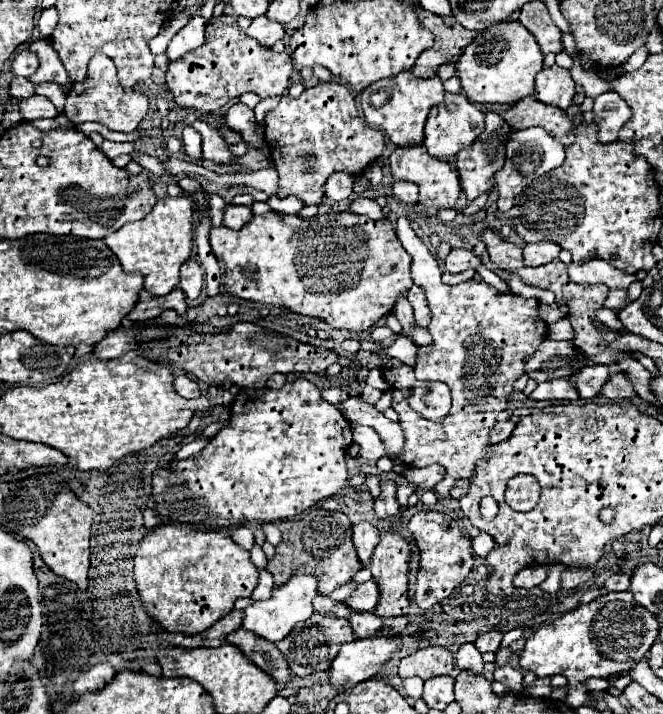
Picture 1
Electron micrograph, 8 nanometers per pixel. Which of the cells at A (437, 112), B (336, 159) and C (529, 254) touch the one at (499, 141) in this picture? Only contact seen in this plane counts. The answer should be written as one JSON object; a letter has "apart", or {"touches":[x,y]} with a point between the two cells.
{"A":{"touches":[476,136]},"B":"apart","C":"apart"}

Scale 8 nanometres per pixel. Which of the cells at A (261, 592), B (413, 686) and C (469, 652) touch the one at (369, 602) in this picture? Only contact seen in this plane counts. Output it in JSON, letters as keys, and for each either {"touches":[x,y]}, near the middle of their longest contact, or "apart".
{"A":"apart","B":"apart","C":"apart"}

